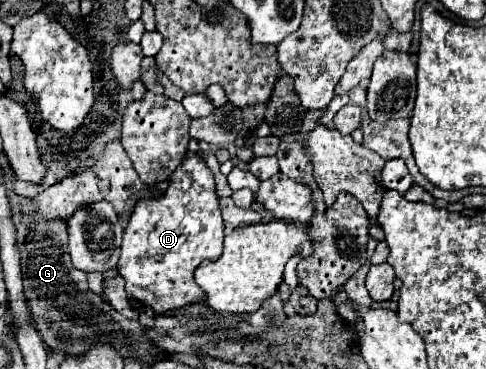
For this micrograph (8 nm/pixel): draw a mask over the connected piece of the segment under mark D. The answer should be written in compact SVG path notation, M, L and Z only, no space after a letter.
M187 152L179 168L169 176L169 188L159 198L139 200L131 212L127 228L123 232L121 256L117 262L119 274L125 280L125 290L131 298L141 300L151 306L155 314L167 314L175 308L187 306L203 298L203 290L193 282L193 272L201 264L201 260L217 260L223 250L223 218L219 210L219 200L215 194L213 174L207 168L205 160L199 152Z

